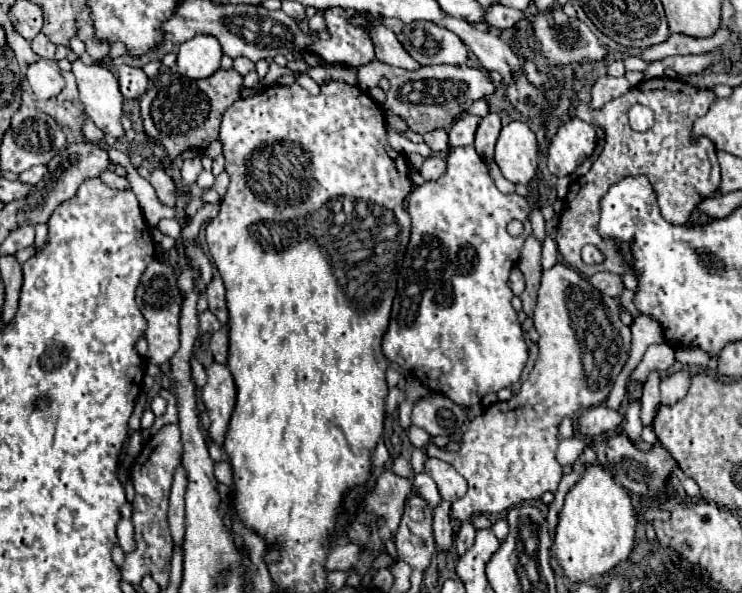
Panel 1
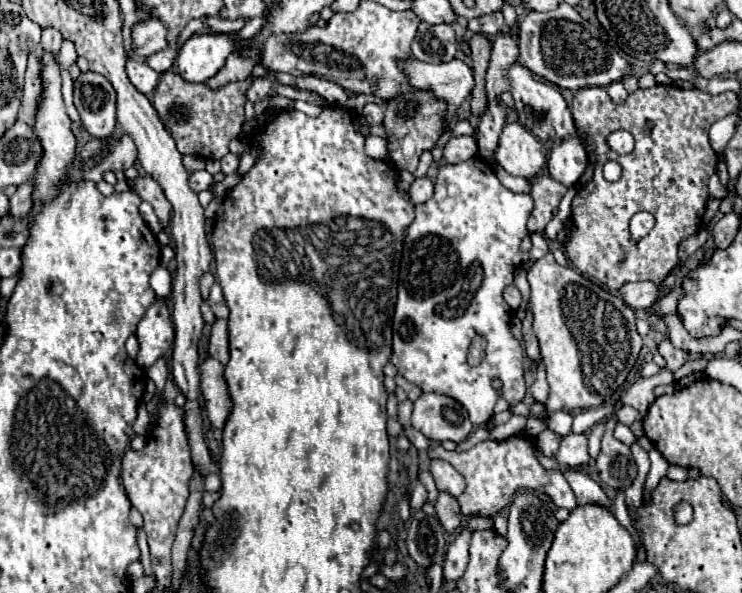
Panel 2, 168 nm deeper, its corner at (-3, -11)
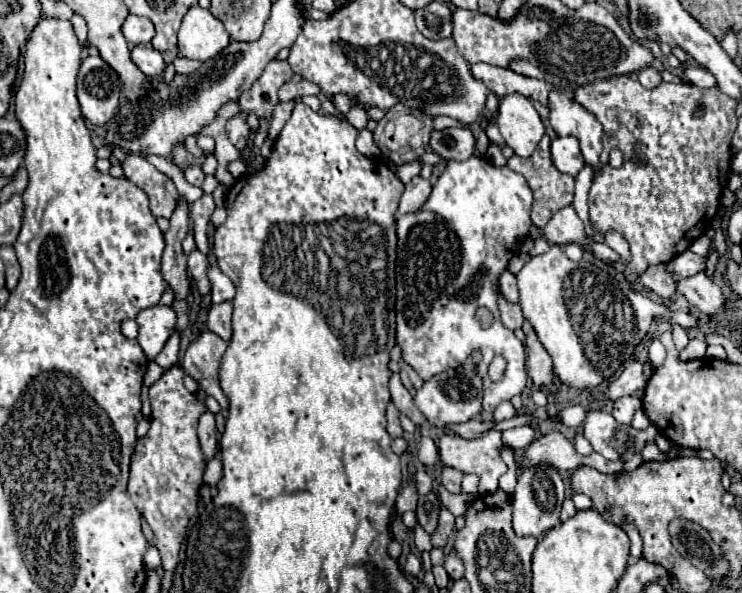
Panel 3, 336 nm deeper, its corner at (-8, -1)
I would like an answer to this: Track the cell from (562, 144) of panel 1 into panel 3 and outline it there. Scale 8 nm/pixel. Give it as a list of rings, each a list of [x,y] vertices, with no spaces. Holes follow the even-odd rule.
[[[573,136],[555,138],[551,142],[551,158],[557,170],[569,176],[577,176],[579,170],[585,166],[583,154],[579,154],[579,140]]]

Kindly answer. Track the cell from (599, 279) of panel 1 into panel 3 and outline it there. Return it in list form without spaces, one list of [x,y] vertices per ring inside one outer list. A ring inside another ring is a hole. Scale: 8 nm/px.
[[[687,250],[683,254],[677,254],[671,262],[667,262],[667,270],[671,276],[689,278],[689,276],[705,270],[705,260],[703,260],[703,256],[697,256]]]

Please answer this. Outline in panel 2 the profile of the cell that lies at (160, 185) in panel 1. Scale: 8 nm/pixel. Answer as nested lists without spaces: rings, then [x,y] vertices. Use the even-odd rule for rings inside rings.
[[[138,176],[138,178],[134,178],[132,182],[134,182],[136,194],[154,208],[154,212],[156,212],[162,228],[166,228],[166,224],[168,224],[168,220],[170,220],[170,214],[172,214],[172,206],[170,206],[170,202],[166,200],[160,184],[158,184],[154,178],[150,178],[150,176]]]

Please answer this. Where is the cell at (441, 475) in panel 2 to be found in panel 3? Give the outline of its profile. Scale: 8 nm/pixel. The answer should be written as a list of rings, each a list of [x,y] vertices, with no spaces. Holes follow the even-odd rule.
[[[489,430],[487,436],[479,440],[463,440],[455,434],[445,434],[439,440],[439,458],[443,466],[451,466],[463,474],[477,474],[484,484],[485,495],[497,490],[499,476],[507,472],[507,466],[497,452],[499,446],[499,430]]]

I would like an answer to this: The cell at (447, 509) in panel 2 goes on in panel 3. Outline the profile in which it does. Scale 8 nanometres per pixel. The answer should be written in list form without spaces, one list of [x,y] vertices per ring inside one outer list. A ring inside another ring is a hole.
[[[443,468],[441,474],[441,484],[451,492],[451,494],[459,494],[461,492],[461,478],[463,474],[455,468]]]

